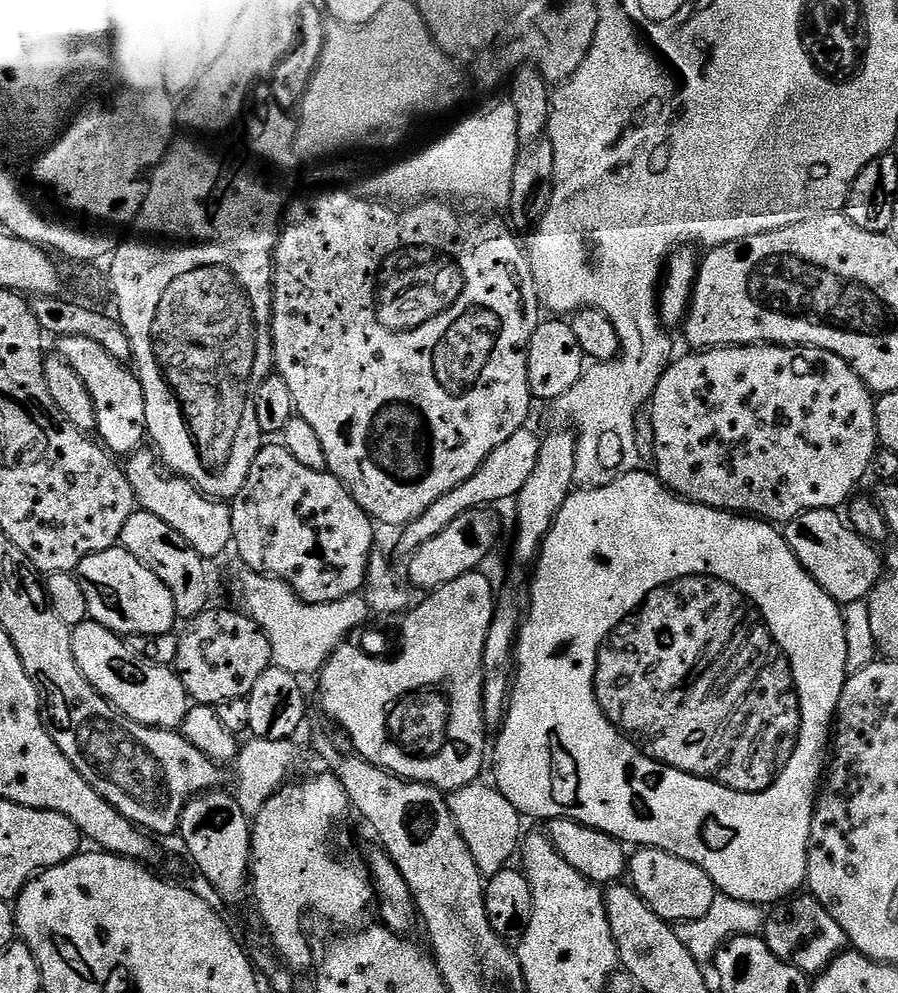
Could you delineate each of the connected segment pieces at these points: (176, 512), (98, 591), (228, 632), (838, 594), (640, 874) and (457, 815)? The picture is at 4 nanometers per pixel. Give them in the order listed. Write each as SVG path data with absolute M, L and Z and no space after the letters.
M152 450L133 452L126 460L128 481L136 495L136 503L154 518L162 518L166 526L178 530L205 561L212 562L215 556L233 547L232 510L227 503L213 500L195 488L190 481L167 471L157 453Z
M119 546L88 556L74 573L86 594L86 606L91 619L106 626L121 637L155 638L171 633L178 624L176 603L166 586L134 554Z
M212 606L185 628L188 629L179 637L174 671L182 686L186 686L186 694L193 705L215 706L234 698L247 698L254 690L254 682L258 682L272 664L266 634L243 611L231 612L228 608Z
M830 508L803 512L798 518L788 521L783 529L784 541L792 547L798 562L802 562L802 566L814 577L818 586L822 586L822 590L826 590L826 594L830 594L836 599L837 604L841 606L858 604L867 601L882 579L880 556L872 549L875 547L869 541L863 540L851 526L845 523L841 517L840 521L836 515L837 513Z
M640 848L631 853L630 884L654 914L669 922L702 918L710 906L714 906L714 898L718 895L706 870L657 848Z
M484 783L462 786L457 792L447 793L446 799L466 846L470 846L470 854L474 854L478 870L484 877L491 878L513 863L512 855L515 852L517 855L522 844L522 817L519 810L495 786Z

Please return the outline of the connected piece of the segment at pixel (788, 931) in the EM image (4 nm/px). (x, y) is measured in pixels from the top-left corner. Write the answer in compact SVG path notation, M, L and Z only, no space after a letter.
M800 894L775 905L767 913L762 935L770 950L774 950L774 954L782 958L782 962L805 974L826 971L830 962L834 962L834 958L838 958L849 947L842 926L838 926L838 922L830 918L830 910L826 910L826 906L822 906L822 902L815 900L811 894Z

